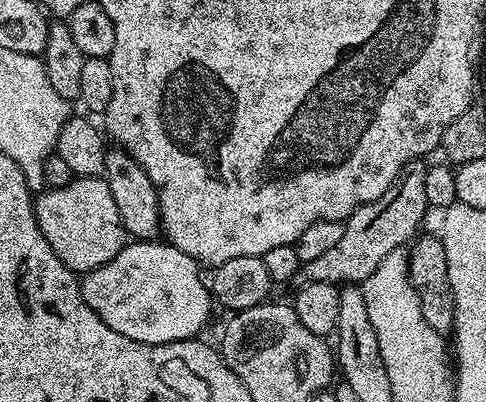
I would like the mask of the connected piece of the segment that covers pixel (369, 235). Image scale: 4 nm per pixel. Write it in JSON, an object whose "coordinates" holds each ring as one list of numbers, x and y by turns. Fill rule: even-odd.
{"coordinates":[[417,159,405,165,393,185,381,197,358,207,349,215,344,222,342,239,333,249,326,251,318,259,303,262,303,280,340,287,345,283,362,283,367,277,374,275,374,271,378,271,378,263,382,263,382,259,386,259,390,251,407,246,417,236,416,228,430,212,426,199,426,173,423,160]]}

